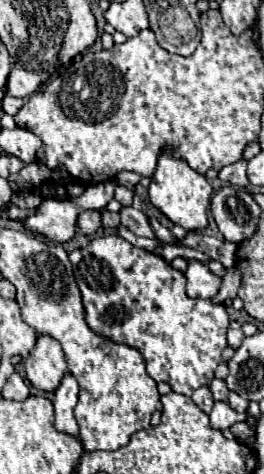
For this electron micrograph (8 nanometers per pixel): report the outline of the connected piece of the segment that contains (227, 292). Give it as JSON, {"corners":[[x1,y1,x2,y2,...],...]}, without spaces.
{"corners":[[228,269,226,277,222,279,220,291,212,297,212,303,224,303,226,299,234,299,238,285,240,285,240,275,236,275,236,269]]}

